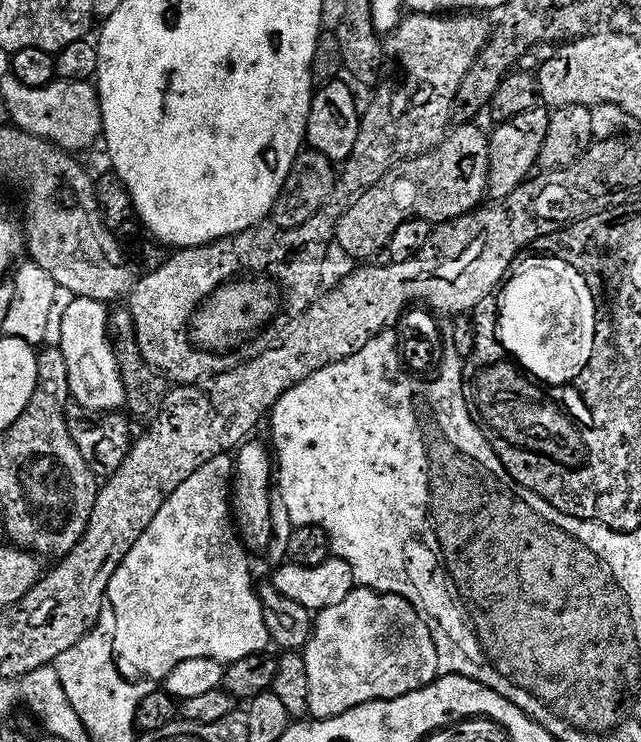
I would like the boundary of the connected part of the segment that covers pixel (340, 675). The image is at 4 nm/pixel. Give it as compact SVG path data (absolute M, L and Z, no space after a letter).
M361 587L349 591L338 606L323 608L315 617L304 656L308 683L307 715L312 720L329 720L363 704L402 698L427 684L435 684L441 671L440 656L420 619L421 615L402 597L384 596Z

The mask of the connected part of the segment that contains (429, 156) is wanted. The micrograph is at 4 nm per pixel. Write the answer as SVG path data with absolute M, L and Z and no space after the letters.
M466 124L457 125L455 128L437 148L424 155L402 161L386 174L384 180L354 200L336 227L334 240L336 244L340 243L342 251L349 252L356 260L364 260L360 262L371 261L368 260L371 256L383 253L387 249L391 236L407 220L428 220L431 225L439 226L460 216L467 216L485 201L491 164L491 141L487 133L484 134L478 128L469 130L472 128Z

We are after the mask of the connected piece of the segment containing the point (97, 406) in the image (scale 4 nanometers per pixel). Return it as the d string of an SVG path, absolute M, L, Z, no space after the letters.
M76 298L71 302L73 304L65 310L64 317L60 320L60 341L58 341L68 372L71 399L75 403L80 403L79 407L88 414L119 413L127 405L128 400L108 330L109 309L99 300Z

